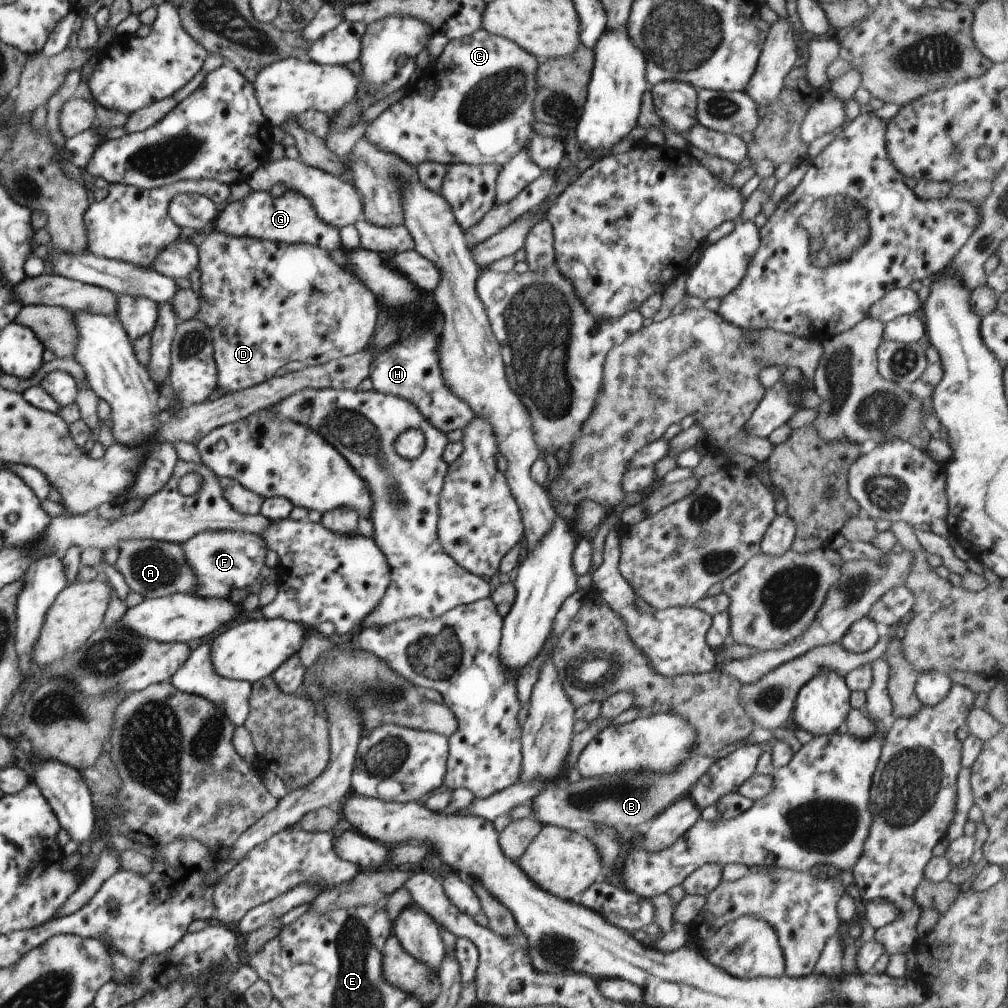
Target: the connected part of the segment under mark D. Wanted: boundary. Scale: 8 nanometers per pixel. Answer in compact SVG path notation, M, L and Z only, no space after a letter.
M214 230L198 244L200 276L200 309L194 319L202 321L212 333L213 357L217 366L217 388L229 393L241 391L257 384L266 382L274 377L276 370L296 360L304 367L321 365L331 360L347 357L370 346L373 336L376 333L378 322L379 304L376 297L366 288L352 273L348 272L342 265L336 264L330 257L330 253L319 246L306 243L279 243L253 239L250 237L235 237Z

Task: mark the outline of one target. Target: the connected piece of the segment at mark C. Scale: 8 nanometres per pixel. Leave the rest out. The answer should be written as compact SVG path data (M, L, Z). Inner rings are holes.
M484 28L478 29L474 34L459 39L452 39L447 43L440 56L435 61L432 61L426 69L422 70L420 80L410 87L406 95L398 103L392 105L374 119L373 124L366 129L364 138L379 146L383 151L390 151L402 157L412 166L418 166L426 161L439 162L446 166L456 163L466 163L469 165L506 164L515 154L518 154L527 146L529 140L535 134L533 131L533 102L538 90L536 74L541 61L537 59L537 56L527 53L513 40L492 34Z

